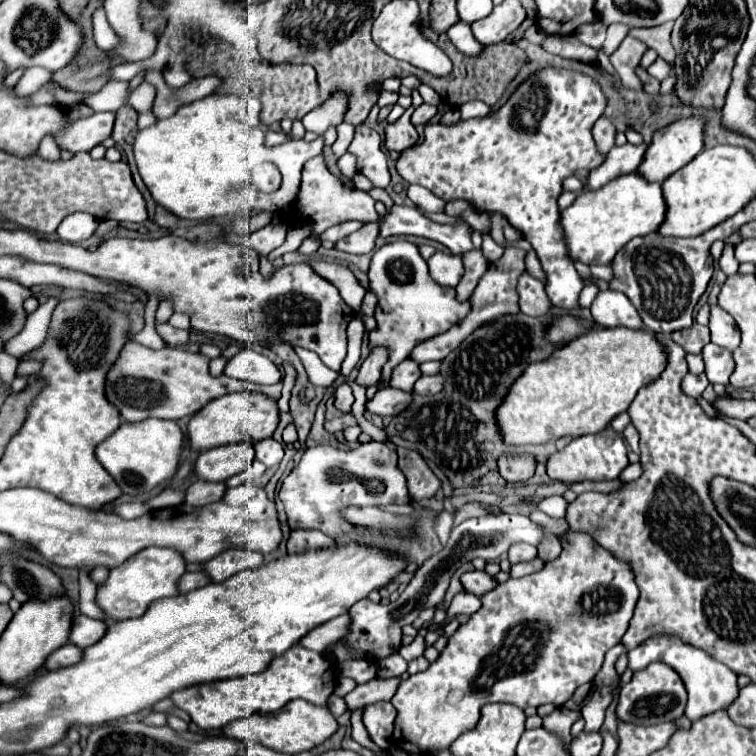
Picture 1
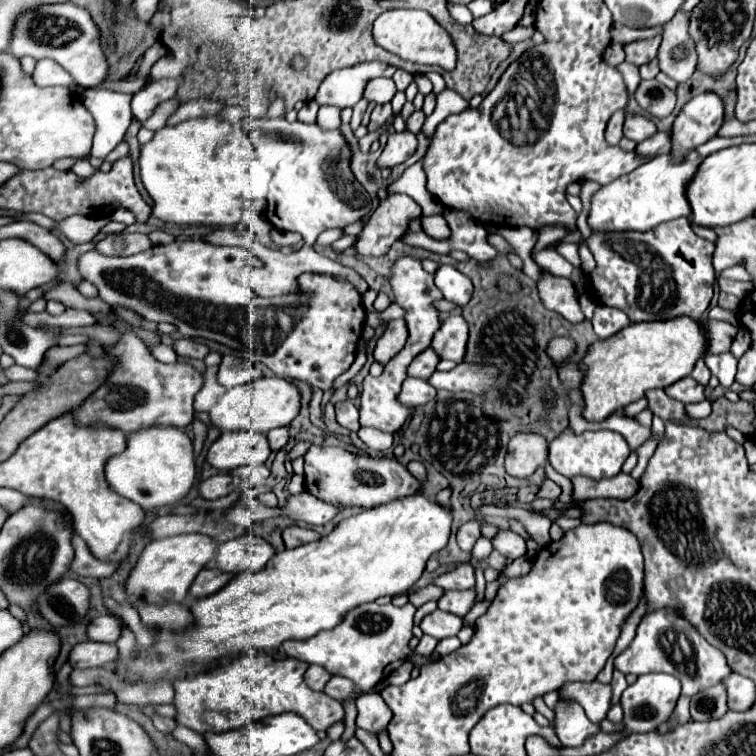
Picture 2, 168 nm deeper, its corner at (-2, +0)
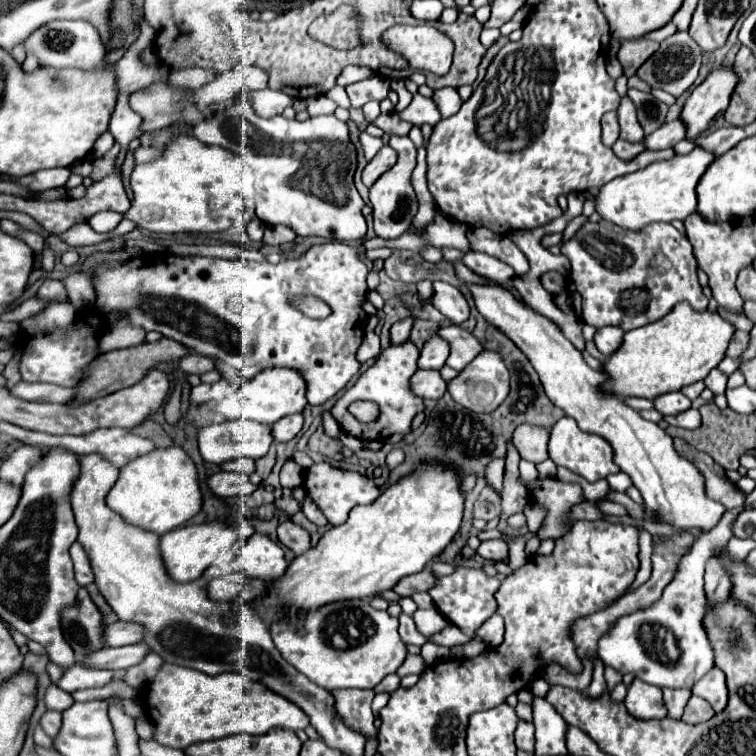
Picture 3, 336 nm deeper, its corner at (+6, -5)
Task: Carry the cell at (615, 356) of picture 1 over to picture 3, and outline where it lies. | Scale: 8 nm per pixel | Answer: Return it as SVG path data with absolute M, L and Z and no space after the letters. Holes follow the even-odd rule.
M686 301L678 303L666 317L624 335L622 347L602 363L606 375L602 391L618 397L644 399L680 391L682 387L704 379L724 359L732 333L734 327L718 313L698 313Z

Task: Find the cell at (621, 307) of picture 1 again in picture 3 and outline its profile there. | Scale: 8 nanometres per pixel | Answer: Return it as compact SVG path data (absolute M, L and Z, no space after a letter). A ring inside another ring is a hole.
M606 325L604 329L598 329L598 331L596 331L594 343L596 343L596 347L600 349L600 353L604 353L604 355L608 357L608 355L612 355L612 353L620 347L622 335L624 335L622 329L616 329L614 325Z

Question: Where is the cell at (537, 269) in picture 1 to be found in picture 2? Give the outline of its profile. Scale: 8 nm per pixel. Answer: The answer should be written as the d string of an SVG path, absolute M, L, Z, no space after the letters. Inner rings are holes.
M544 272L542 280L538 282L538 290L546 308L562 314L570 322L584 322L584 314L580 310L576 290L570 280Z

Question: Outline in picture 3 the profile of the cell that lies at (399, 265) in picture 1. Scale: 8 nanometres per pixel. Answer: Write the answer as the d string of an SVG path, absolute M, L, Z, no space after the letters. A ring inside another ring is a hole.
M412 339L404 341L402 345L398 347L392 347L392 349L384 349L380 355L378 355L378 361L372 365L369 369L366 369L358 377L358 381L338 399L338 403L332 407L332 415L336 417L338 423L344 425L346 431L350 431L354 435L354 429L356 433L362 437L362 425L366 425L366 437L368 439L388 439L390 435L394 433L400 433L400 435L406 435L406 431L412 429L412 419L424 411L424 403L410 393L408 389L408 379L416 373L416 361L418 361L418 347L414 345ZM354 401L372 401L378 405L380 413L378 413L378 419L370 421L370 423L362 423L362 421L356 421L354 415L348 413L348 407L350 403ZM358 425L358 427L354 427Z

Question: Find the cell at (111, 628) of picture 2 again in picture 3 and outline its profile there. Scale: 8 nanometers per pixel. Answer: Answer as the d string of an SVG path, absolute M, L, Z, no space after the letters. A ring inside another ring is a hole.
M116 621L116 623L104 625L102 637L104 637L106 645L110 645L110 647L122 647L122 645L140 643L142 637L144 637L144 629L140 625L136 625L136 623Z

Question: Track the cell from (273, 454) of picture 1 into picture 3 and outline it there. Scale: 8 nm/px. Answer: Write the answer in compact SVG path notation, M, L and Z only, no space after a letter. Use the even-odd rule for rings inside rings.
M300 413L288 415L288 417L284 417L272 425L272 437L278 443L286 443L292 437L296 437L300 429L302 429L302 415Z

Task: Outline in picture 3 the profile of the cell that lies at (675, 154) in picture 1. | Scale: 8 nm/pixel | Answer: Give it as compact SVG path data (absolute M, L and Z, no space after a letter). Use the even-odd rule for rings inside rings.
M712 71L704 83L700 83L690 97L686 99L686 105L680 113L680 121L688 125L686 139L700 137L712 123L712 119L722 113L728 107L732 89L736 85L738 77L732 71Z

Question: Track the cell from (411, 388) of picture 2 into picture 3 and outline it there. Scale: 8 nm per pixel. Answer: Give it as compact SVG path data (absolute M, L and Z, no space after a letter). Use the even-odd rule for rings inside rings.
M416 371L410 381L412 393L424 401L436 401L446 393L446 381L438 371Z

